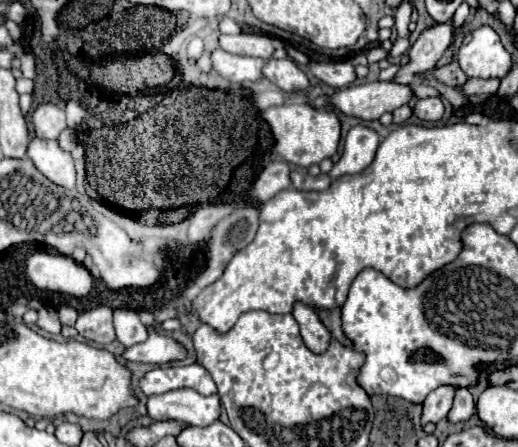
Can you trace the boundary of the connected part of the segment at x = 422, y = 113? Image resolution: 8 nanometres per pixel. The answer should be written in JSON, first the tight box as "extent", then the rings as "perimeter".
{"extent":[414,97,444,121],"perimeter":[[[440,97],[418,99],[416,105],[414,105],[414,115],[418,115],[422,121],[438,121],[444,115]]]}

